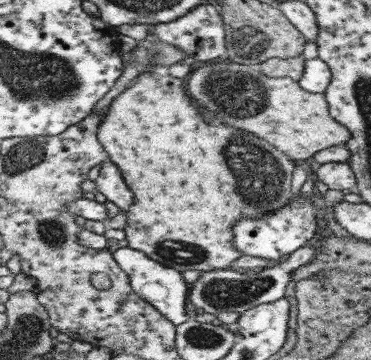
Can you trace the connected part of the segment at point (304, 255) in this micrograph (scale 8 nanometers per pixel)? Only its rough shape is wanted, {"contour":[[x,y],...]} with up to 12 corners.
{"contour":[[317,245],[271,268],[202,272],[197,311],[242,313],[290,292],[290,274]]}

